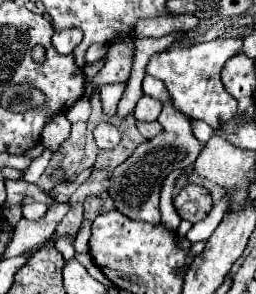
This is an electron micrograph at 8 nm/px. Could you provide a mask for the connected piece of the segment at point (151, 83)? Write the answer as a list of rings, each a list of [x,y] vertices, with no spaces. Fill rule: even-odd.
[[[146,76],[144,82],[142,82],[142,88],[144,88],[144,94],[148,94],[148,96],[152,96],[152,98],[158,98],[158,100],[162,102],[162,106],[164,106],[162,110],[172,110],[170,100],[168,100],[168,94],[166,94],[166,88],[164,88],[162,82],[158,82],[156,78]]]

